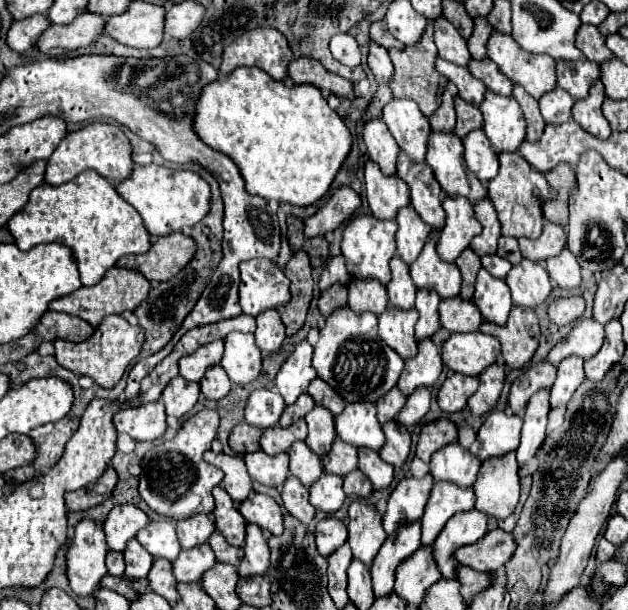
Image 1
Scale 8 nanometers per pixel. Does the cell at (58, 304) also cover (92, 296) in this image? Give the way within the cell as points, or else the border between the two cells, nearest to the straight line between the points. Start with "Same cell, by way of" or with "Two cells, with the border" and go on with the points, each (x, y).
Same cell, by way of (83, 294)

